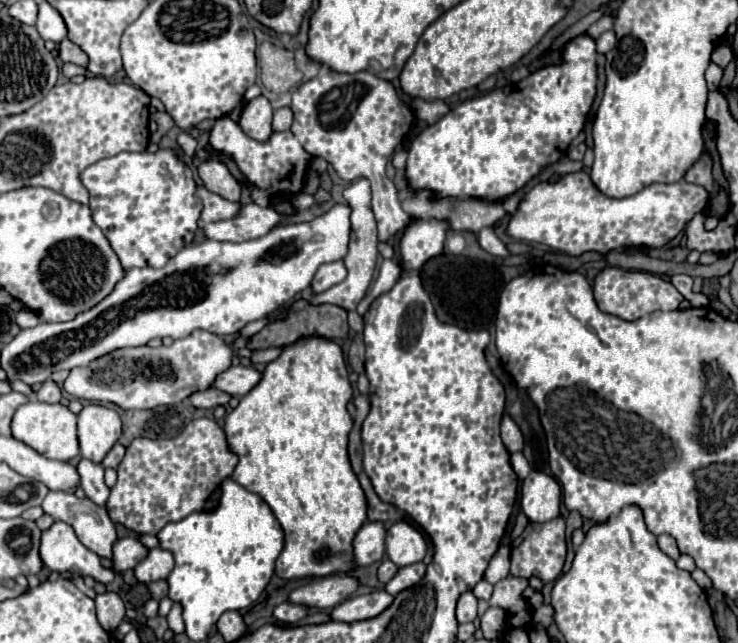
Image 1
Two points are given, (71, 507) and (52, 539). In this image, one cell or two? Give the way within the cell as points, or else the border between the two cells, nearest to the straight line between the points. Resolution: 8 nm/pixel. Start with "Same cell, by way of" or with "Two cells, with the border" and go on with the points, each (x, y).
Two cells, with the border (56, 521), (69, 524), (75, 531), (77, 538), (89, 550), (98, 554), (101, 559)

